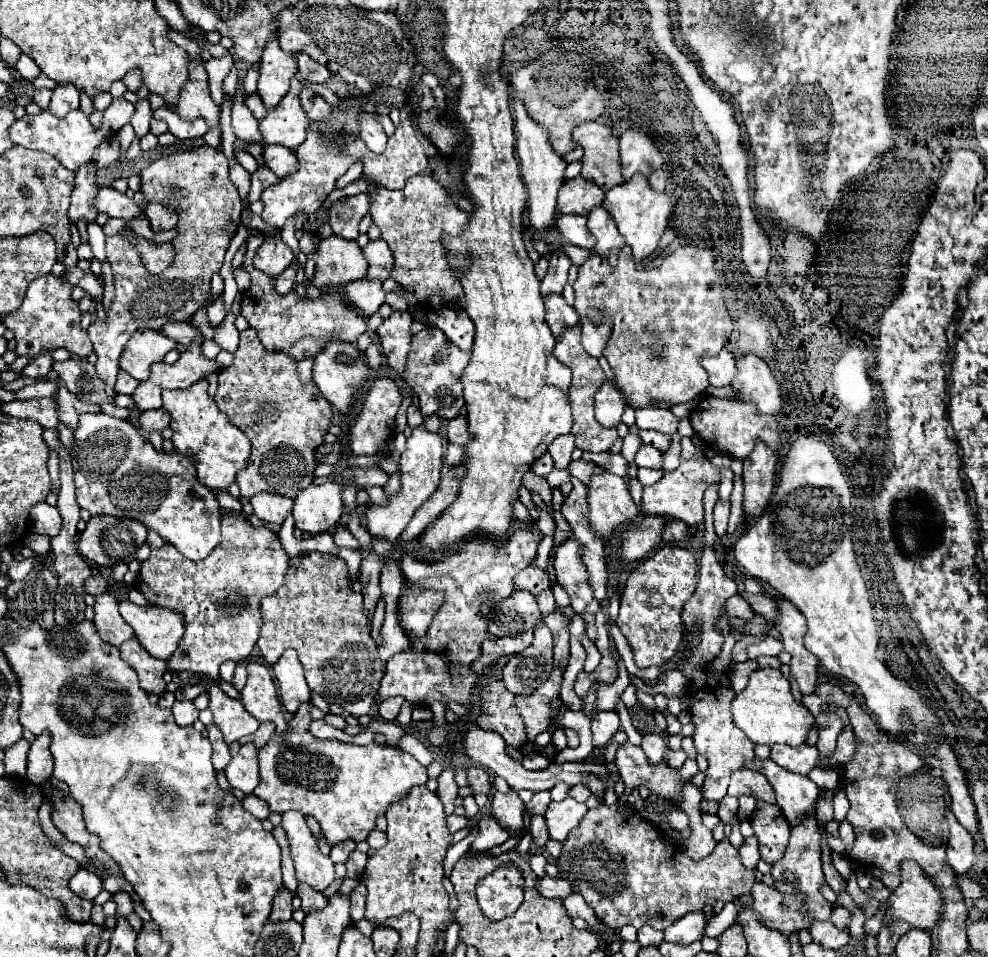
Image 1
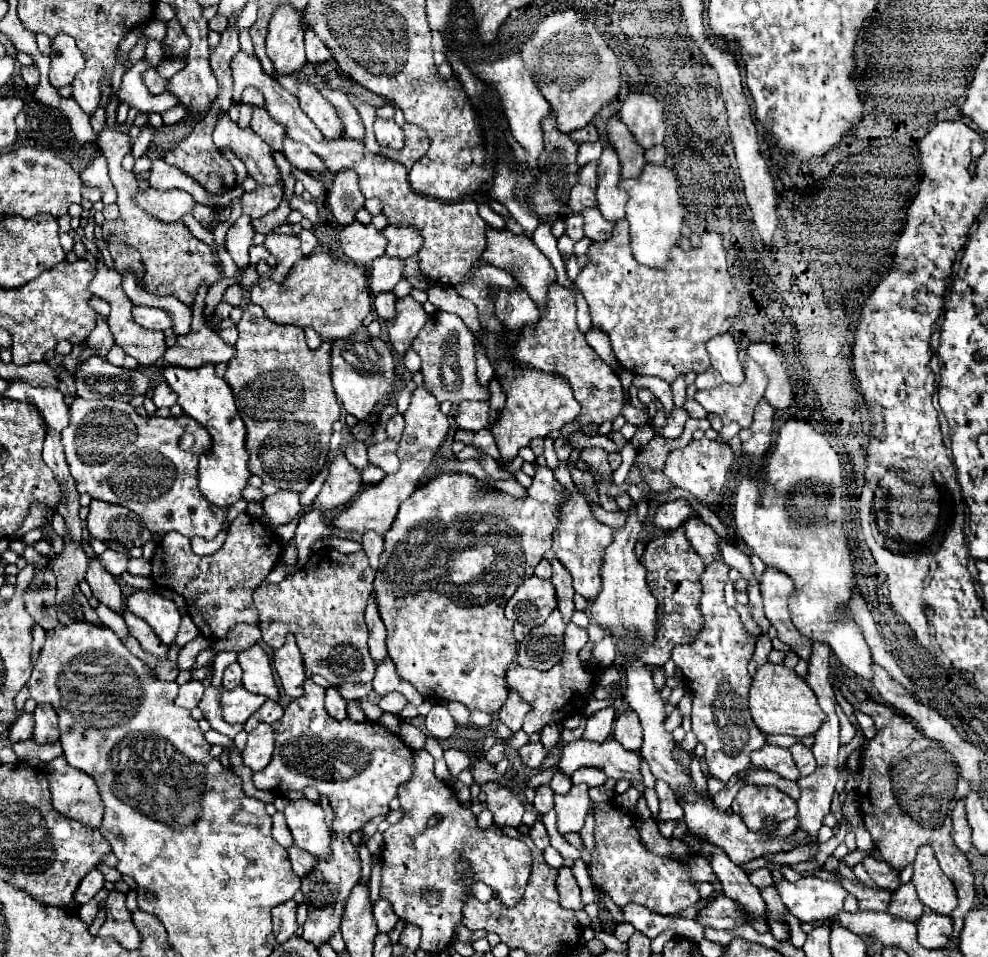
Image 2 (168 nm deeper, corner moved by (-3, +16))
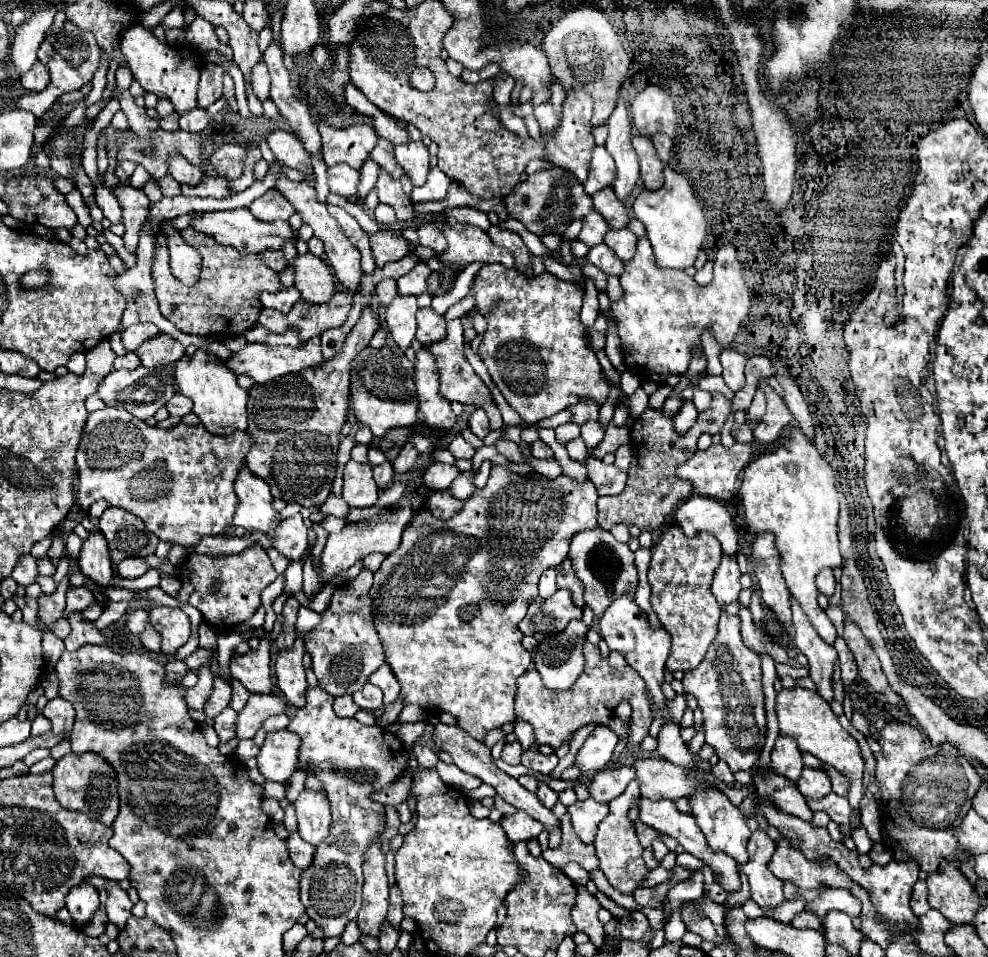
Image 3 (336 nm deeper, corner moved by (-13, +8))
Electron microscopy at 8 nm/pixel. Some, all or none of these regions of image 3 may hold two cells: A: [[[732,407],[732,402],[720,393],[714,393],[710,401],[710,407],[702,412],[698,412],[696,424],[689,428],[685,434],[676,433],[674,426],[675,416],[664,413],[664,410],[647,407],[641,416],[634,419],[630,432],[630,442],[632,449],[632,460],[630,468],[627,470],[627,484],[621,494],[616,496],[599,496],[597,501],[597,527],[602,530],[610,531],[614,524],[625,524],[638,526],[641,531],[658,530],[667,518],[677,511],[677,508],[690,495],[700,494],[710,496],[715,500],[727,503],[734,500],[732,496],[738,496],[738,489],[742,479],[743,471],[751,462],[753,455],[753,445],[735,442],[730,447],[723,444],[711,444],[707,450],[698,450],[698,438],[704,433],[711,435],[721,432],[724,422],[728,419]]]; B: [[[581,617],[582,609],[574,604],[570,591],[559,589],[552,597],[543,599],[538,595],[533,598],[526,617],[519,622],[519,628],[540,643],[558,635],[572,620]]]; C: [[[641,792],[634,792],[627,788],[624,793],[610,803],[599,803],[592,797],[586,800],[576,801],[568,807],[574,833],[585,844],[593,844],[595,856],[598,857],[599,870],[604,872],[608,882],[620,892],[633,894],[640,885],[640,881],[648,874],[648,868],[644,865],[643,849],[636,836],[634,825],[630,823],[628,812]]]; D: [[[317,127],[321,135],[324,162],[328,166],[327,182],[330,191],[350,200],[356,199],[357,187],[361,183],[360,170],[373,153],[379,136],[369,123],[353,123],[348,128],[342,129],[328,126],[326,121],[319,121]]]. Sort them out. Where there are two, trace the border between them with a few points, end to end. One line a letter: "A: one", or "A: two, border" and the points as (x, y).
A: two, border (696, 448), (693, 454), (675, 471), (679, 477), (686, 479), (690, 483), (693, 492)
B: one
C: two, border (609, 803), (609, 811), (598, 824), (593, 843)
D: two, border (328, 167), (342, 162), (359, 171)

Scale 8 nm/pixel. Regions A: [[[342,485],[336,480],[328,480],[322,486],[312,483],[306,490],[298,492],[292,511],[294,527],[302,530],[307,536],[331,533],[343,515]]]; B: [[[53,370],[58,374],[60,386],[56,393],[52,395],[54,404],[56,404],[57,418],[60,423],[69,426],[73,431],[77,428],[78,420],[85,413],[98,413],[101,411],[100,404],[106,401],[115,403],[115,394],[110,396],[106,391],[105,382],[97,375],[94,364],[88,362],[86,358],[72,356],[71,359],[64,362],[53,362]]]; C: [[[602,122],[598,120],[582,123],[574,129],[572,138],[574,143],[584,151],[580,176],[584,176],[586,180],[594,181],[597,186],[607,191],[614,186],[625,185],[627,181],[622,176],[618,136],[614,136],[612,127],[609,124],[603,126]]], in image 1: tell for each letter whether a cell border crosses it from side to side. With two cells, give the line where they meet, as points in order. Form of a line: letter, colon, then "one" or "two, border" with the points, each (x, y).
A: one
B: two, border (60, 383), (86, 403), (95, 403), (99, 406)
C: one

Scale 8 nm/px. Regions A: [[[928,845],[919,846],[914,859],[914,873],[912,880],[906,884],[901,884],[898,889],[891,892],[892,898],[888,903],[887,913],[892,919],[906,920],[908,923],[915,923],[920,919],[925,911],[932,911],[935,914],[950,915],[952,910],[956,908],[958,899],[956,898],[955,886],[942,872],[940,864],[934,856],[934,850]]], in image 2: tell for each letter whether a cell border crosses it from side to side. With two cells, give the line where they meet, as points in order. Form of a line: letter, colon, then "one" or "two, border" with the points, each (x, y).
A: two, border (911, 882), (919, 902), (926, 909)

